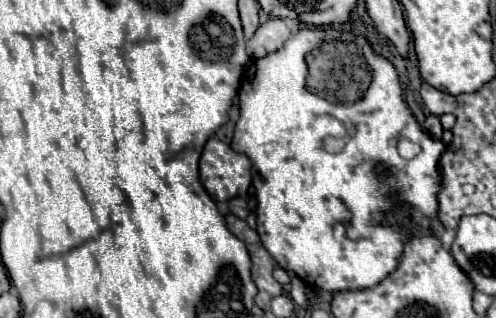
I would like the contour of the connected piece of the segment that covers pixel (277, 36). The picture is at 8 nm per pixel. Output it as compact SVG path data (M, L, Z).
M269 18L247 40L247 54L251 58L263 58L265 54L279 50L289 36L291 36L291 32L289 32L289 26L283 18Z

